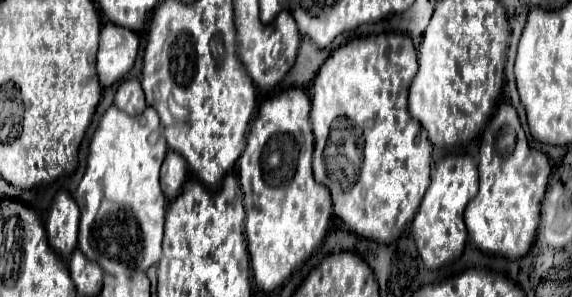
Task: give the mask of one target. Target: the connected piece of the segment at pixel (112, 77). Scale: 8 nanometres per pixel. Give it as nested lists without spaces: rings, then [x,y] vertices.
[[[105,24],[97,52],[97,74],[101,86],[111,86],[121,80],[133,66],[139,48],[139,38],[123,26]]]

